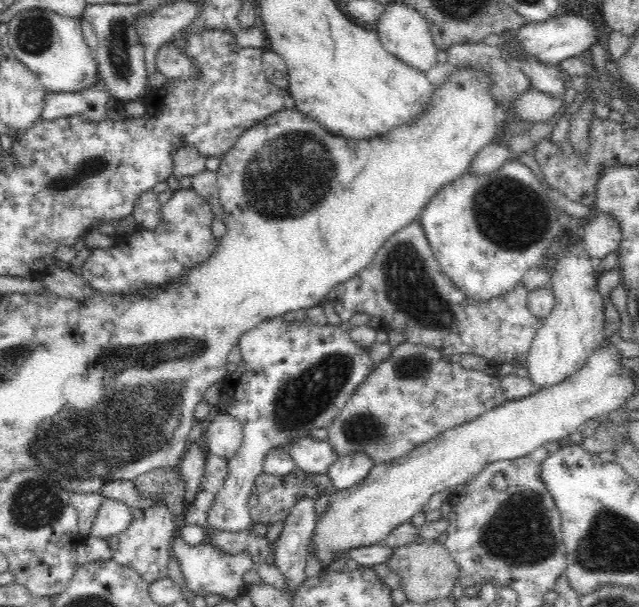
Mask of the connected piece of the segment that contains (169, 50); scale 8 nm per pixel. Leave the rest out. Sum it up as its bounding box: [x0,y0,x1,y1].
[155,42,195,81]

